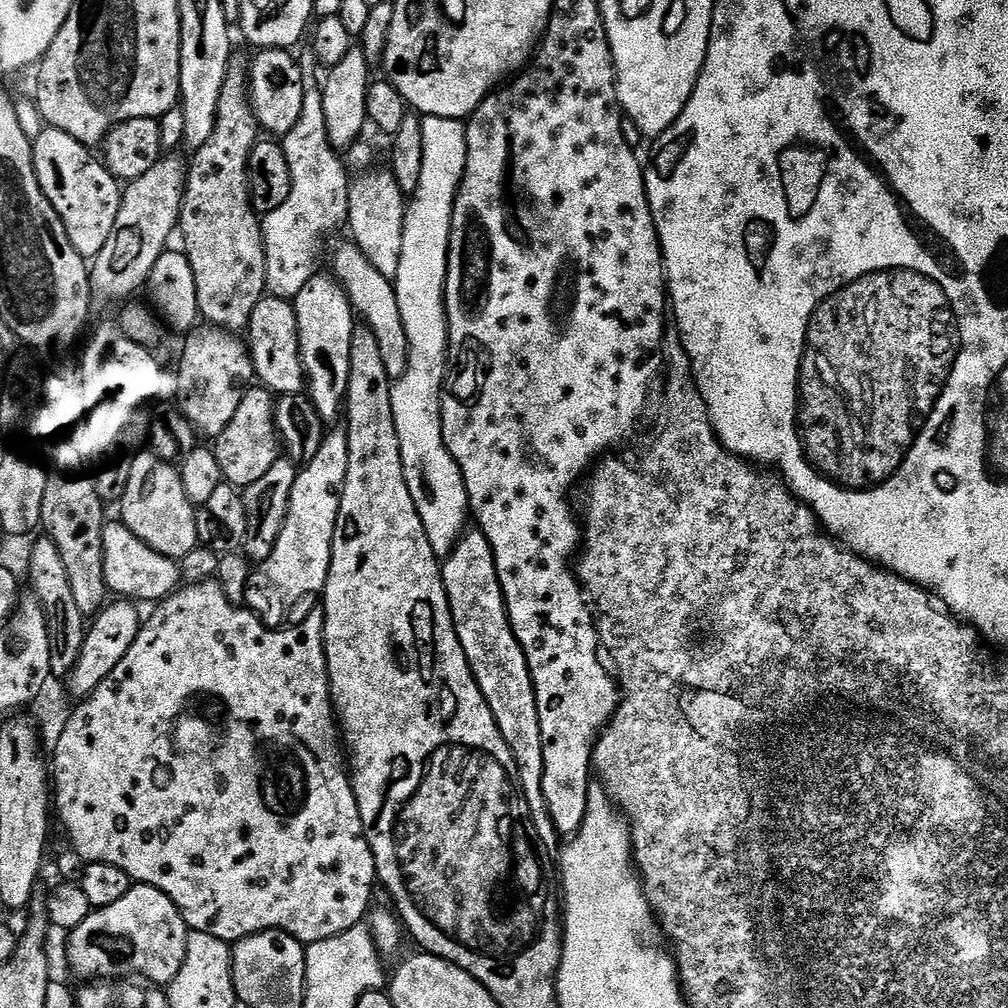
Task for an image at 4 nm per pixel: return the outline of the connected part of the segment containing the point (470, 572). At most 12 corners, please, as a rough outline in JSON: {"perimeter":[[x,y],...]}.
{"perimeter":[[468,530],[443,557],[452,626],[541,809],[532,675],[494,554]]}

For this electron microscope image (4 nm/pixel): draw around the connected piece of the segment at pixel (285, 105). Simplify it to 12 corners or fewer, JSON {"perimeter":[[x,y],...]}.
{"perimeter":[[266,48],[246,68],[246,99],[265,133],[299,120],[303,79],[291,51]]}

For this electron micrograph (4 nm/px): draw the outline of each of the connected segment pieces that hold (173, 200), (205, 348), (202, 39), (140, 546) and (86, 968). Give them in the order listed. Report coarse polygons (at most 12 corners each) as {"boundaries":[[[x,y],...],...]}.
{"boundaries":[[[161,157],[129,181],[90,288],[145,287],[169,247],[186,166]],[[243,339],[183,340],[175,407],[201,437],[230,426],[253,379]],[[202,16],[198,48],[181,57],[182,140],[209,141],[228,75],[230,34]],[[122,522],[103,525],[104,587],[129,602],[159,602],[180,564]],[[136,884],[67,933],[80,982],[167,986],[189,931]]]}

